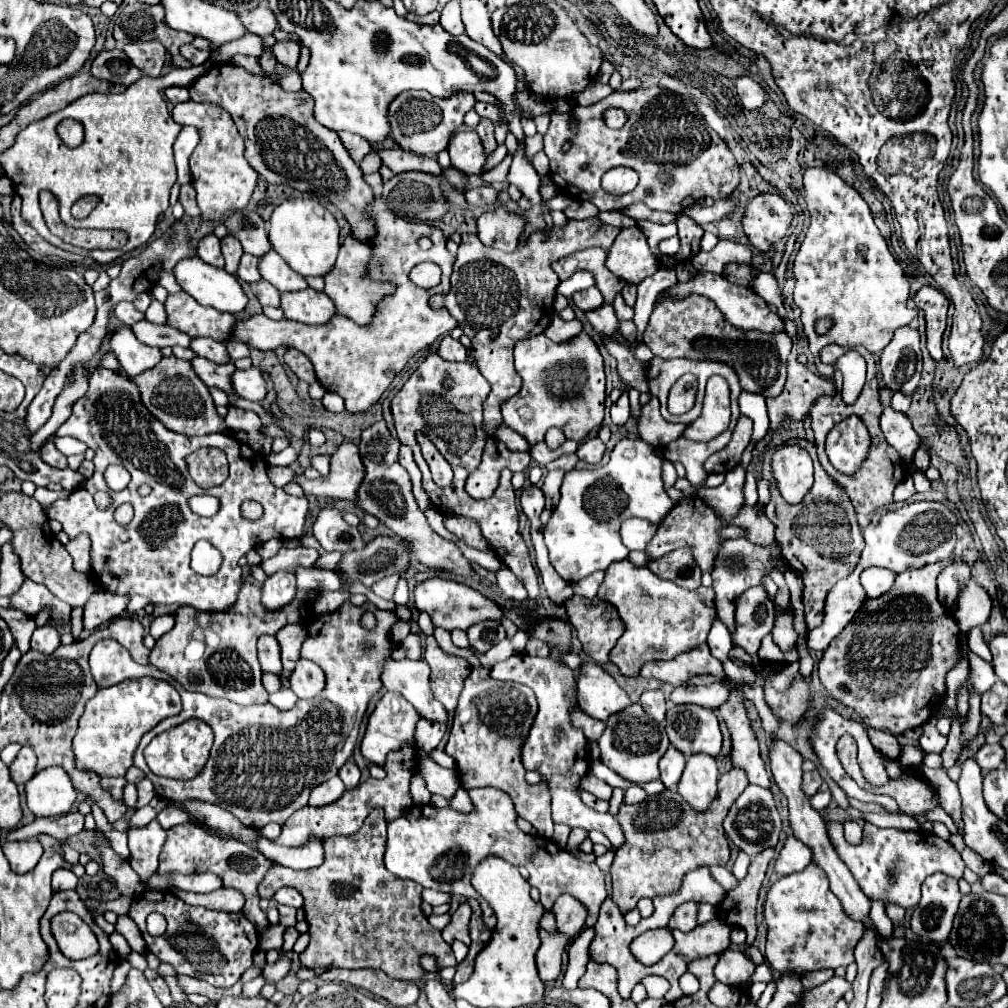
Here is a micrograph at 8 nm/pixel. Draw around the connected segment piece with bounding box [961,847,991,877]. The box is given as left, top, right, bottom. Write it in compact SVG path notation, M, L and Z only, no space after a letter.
M965 847L965 849L961 851L961 857L963 857L965 865L967 865L971 871L975 871L979 877L981 877L981 875L987 875L987 873L991 871L991 865L985 865L983 859L981 859L973 849L969 849L969 847Z

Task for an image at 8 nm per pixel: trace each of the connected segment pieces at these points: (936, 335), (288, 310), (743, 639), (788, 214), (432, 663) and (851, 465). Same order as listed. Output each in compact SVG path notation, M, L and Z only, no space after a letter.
M927 285L911 299L911 303L925 313L925 321L927 321L927 349L929 349L931 357L935 361L939 361L943 357L941 339L943 339L943 331L947 327L949 301L947 301L947 297L941 291L937 291L935 287Z
M291 291L281 295L281 309L285 319L309 323L309 325L325 325L337 313L333 301L319 291Z
M763 585L745 591L737 599L735 623L737 631L733 635L733 643L755 655L761 639L771 633L775 623L775 605L765 593Z
M761 193L749 201L743 215L743 231L749 243L759 251L767 253L771 245L789 235L793 221L791 205L773 193Z
M427 637L427 647L423 653L425 661L431 667L431 689L437 701L451 713L457 707L457 699L463 689L463 681L471 673L471 665L453 655L445 655L437 645L435 637Z
M849 417L841 421L827 435L827 455L829 461L845 473L857 471L857 467L865 461L869 451L869 433L865 425L857 417Z

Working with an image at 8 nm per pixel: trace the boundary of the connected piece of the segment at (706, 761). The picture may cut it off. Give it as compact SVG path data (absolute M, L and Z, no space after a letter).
M691 755L683 771L677 793L697 811L705 813L717 797L717 763L709 755Z

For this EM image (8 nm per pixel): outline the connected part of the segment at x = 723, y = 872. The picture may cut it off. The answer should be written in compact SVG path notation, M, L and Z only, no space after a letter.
M711 867L709 869L711 871L711 877L725 889L725 891L729 891L729 889L733 889L733 885L737 885L739 881L731 875L731 871L727 871L725 867Z

